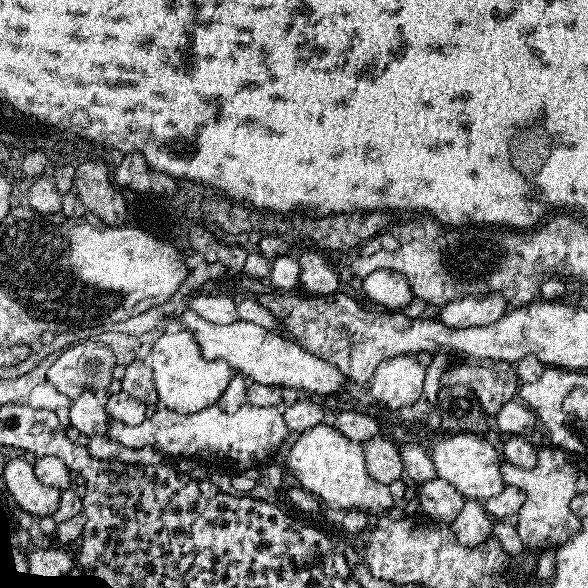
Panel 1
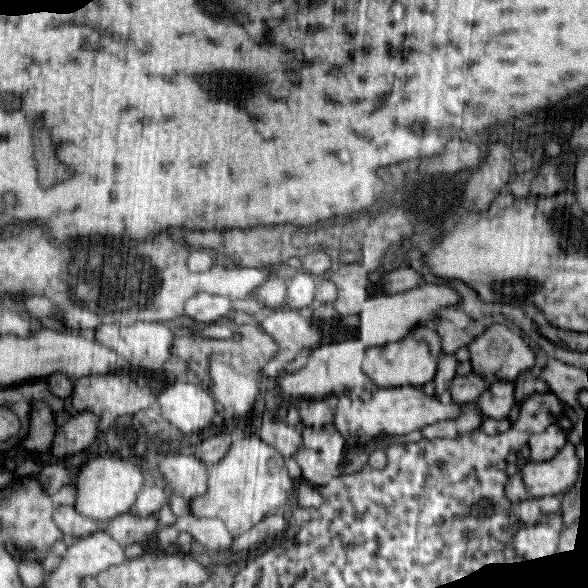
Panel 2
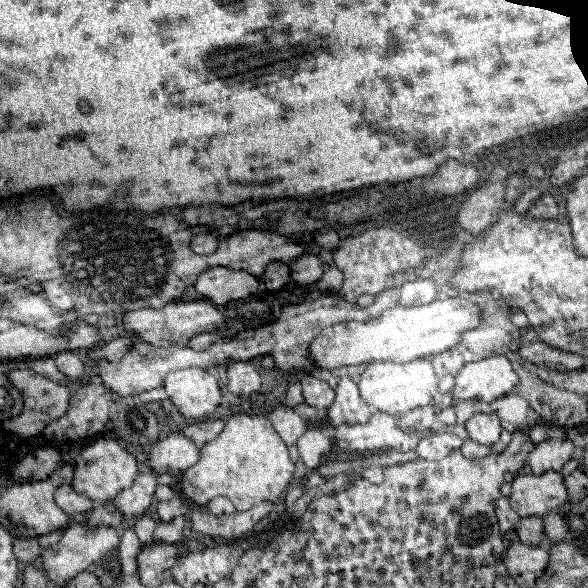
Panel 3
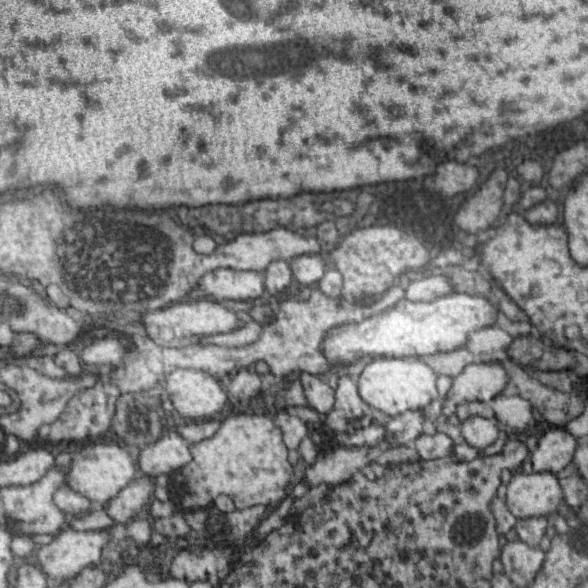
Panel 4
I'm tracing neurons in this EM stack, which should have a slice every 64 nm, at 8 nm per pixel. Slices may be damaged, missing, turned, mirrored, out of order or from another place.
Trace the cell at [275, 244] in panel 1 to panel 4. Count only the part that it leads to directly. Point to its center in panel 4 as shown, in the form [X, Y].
[328, 234]

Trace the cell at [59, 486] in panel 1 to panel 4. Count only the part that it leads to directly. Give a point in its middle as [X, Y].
[555, 452]

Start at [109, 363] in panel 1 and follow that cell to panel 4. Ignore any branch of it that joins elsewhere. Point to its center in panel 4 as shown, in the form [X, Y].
[482, 382]

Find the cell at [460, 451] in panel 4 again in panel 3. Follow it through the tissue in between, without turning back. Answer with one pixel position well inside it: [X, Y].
[472, 450]

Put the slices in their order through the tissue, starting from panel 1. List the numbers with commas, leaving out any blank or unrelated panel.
1, 2, 3, 4

